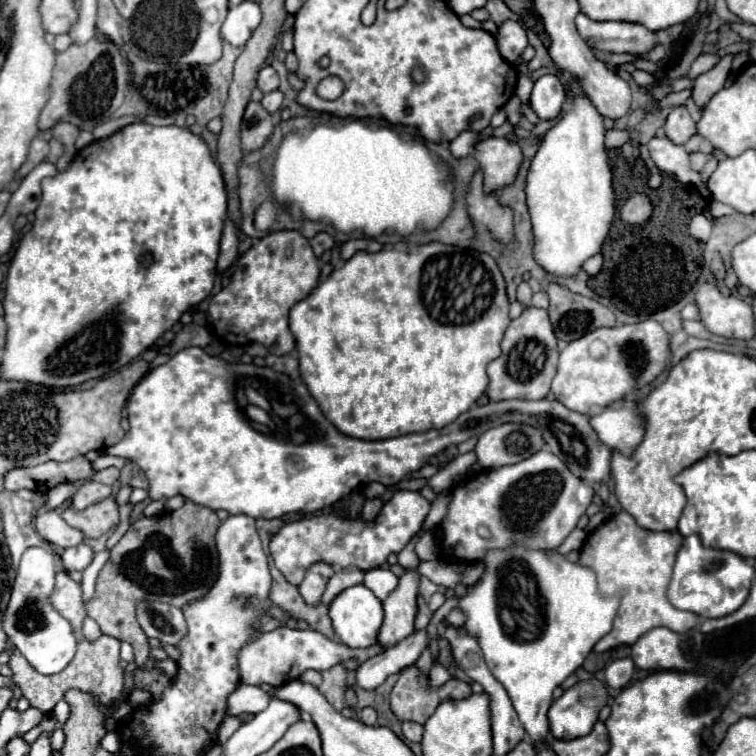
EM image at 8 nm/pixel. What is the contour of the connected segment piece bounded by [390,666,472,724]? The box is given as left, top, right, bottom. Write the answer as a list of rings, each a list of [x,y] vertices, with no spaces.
[[[408,666],[400,672],[400,678],[392,690],[390,708],[400,722],[410,720],[416,724],[424,724],[442,702],[470,696],[472,688],[462,680],[454,678],[446,682],[442,688],[430,688],[430,684],[420,680],[418,668]]]

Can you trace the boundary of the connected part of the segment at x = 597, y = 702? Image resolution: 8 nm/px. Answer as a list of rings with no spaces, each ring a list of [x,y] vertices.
[[[592,678],[574,684],[548,710],[550,732],[558,740],[574,740],[586,736],[598,720],[600,708],[606,704],[606,686]]]

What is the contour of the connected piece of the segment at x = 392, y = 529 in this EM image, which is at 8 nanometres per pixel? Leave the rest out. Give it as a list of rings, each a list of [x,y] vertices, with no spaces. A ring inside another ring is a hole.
[[[400,490],[396,492],[380,510],[380,514],[372,522],[364,522],[364,518],[342,518],[338,514],[318,514],[318,516],[308,516],[296,522],[286,522],[270,540],[270,554],[274,558],[276,568],[284,574],[284,578],[292,586],[300,586],[304,580],[304,574],[308,566],[316,562],[328,562],[334,570],[346,570],[346,568],[360,568],[360,570],[372,570],[380,568],[386,564],[388,556],[394,552],[398,554],[400,550],[406,548],[406,544],[412,540],[412,536],[422,528],[422,522],[430,510],[430,502],[420,494],[420,492],[410,492],[410,490]]]

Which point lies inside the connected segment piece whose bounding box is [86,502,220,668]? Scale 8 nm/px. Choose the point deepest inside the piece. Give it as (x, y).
(172, 557)

